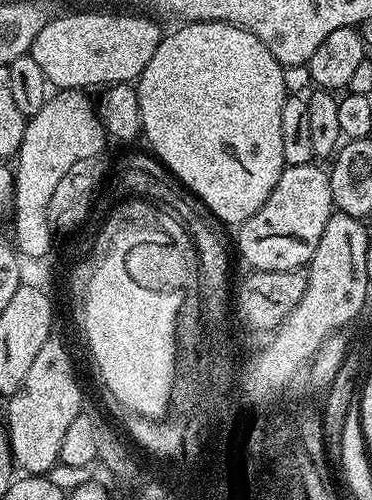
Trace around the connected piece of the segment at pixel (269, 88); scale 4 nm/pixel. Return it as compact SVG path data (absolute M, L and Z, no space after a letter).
M199 20L197 22L186 22L174 33L163 35L160 46L156 46L156 54L152 54L152 62L144 66L142 75L136 81L138 89L138 101L140 102L140 114L142 115L142 132L144 140L154 147L153 155L157 157L165 169L174 176L175 181L181 182L207 209L211 208L226 224L241 226L245 220L252 218L264 202L268 202L268 194L276 186L283 168L287 167L284 158L284 142L280 142L280 110L284 110L284 102L288 95L286 89L286 76L283 65L278 63L277 58L252 34L243 28L237 28L234 24L225 24L215 20Z

